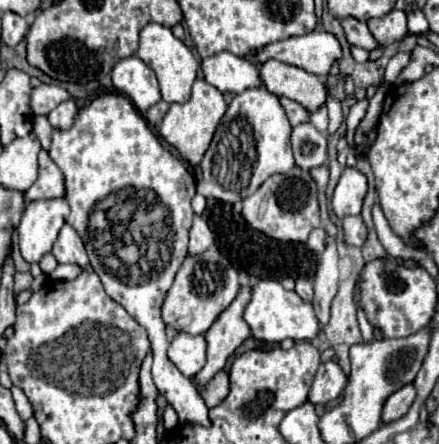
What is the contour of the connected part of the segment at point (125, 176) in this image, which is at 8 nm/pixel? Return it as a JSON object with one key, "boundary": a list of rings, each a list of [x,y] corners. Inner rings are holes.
{"boundary":[[[103,93],[97,95],[89,105],[77,111],[75,123],[67,131],[53,129],[53,141],[49,149],[49,157],[57,163],[57,167],[65,175],[65,195],[71,205],[71,213],[67,223],[79,233],[85,241],[85,249],[91,259],[93,271],[99,275],[105,291],[117,303],[121,303],[131,317],[147,331],[153,353],[153,383],[159,393],[167,399],[169,405],[179,413],[181,423],[199,423],[209,425],[209,409],[197,387],[185,377],[167,357],[169,341],[165,337],[165,323],[161,319],[161,301],[173,283],[173,277],[187,257],[189,229],[193,221],[191,199],[195,195],[195,179],[189,169],[171,155],[159,139],[147,127],[143,115],[133,107],[133,103],[121,93]],[[155,245],[155,253],[147,257],[147,251]]]}

